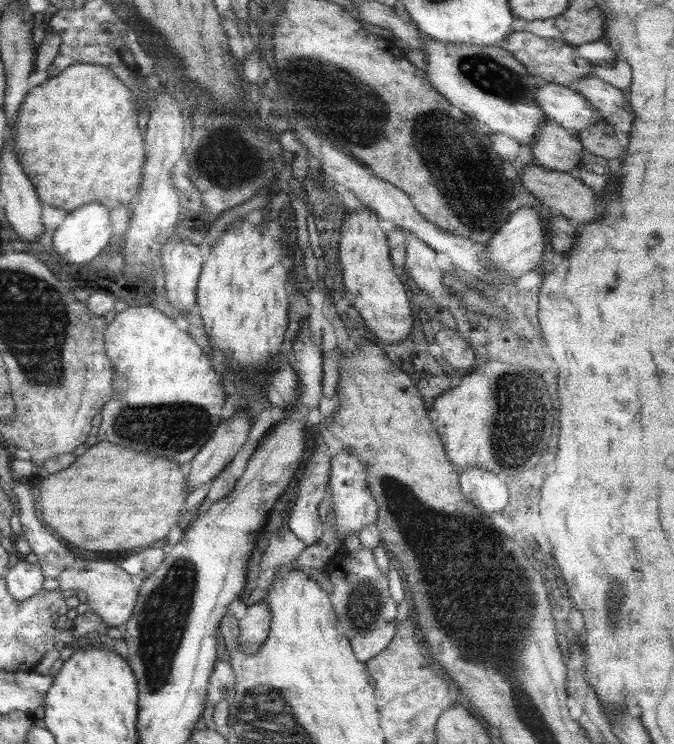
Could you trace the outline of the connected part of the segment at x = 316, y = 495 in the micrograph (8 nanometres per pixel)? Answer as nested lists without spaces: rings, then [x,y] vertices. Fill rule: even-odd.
[[[310,426],[310,431],[314,432],[314,442],[312,442],[311,460],[306,462],[306,472],[300,478],[300,485],[298,486],[298,496],[295,505],[290,511],[290,518],[288,518],[288,528],[292,533],[306,546],[314,546],[322,537],[324,526],[322,519],[320,519],[319,504],[328,494],[329,478],[330,478],[330,456],[328,454],[328,444],[325,442],[320,428]]]

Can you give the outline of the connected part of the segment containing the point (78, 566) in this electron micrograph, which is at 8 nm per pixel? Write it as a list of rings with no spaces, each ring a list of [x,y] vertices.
[[[74,560],[57,577],[60,590],[71,594],[82,590],[88,602],[83,609],[90,609],[110,627],[121,628],[131,618],[137,599],[139,588],[132,583],[132,578],[118,565],[118,560]]]

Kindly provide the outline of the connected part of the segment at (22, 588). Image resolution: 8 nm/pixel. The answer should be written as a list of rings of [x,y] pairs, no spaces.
[[[24,560],[12,566],[3,578],[7,592],[18,601],[27,600],[40,593],[45,580],[37,563],[29,564]]]

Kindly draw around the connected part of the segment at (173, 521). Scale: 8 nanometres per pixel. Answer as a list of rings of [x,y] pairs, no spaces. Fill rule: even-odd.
[[[98,441],[76,462],[62,472],[49,474],[40,482],[40,518],[46,527],[54,528],[56,534],[72,546],[90,552],[118,552],[130,548],[151,547],[162,544],[170,530],[177,531],[186,510],[186,476],[182,468],[166,458],[138,454],[111,442]]]

